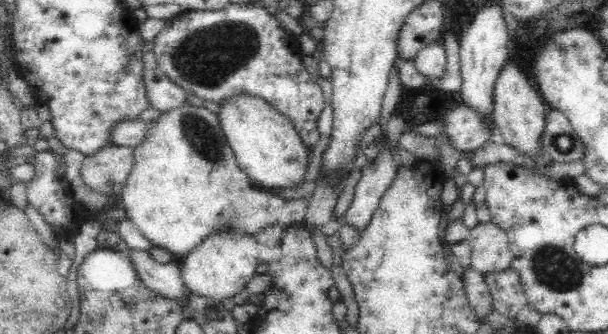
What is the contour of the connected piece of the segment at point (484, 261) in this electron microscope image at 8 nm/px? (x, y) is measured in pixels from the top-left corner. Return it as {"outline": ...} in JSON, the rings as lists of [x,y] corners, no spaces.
{"outline":[[[490,221],[484,224],[476,224],[468,232],[468,240],[471,245],[471,267],[474,270],[486,275],[511,268],[513,253],[509,250],[510,242],[508,241],[508,235],[505,233],[505,230],[502,230]]]}

